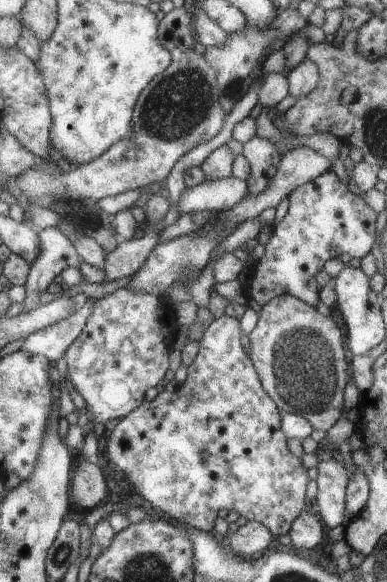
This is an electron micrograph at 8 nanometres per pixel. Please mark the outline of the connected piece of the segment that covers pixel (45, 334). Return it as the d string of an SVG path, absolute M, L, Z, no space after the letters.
M87 297L83 306L67 315L65 319L30 333L21 343L20 349L27 353L41 354L51 362L63 358L69 344L83 329L94 301L95 299Z

